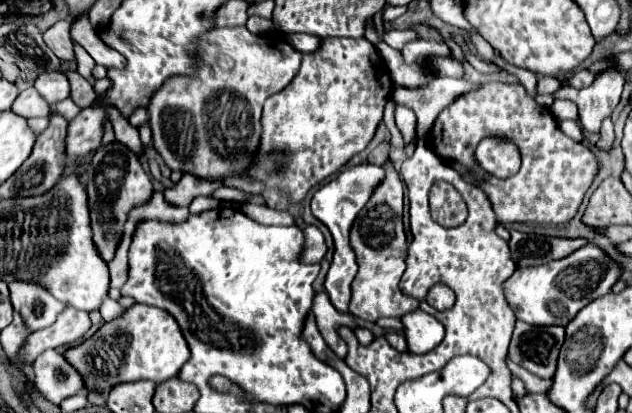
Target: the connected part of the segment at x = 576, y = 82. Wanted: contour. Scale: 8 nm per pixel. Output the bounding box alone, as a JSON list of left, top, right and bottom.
[570,69,594,89]

